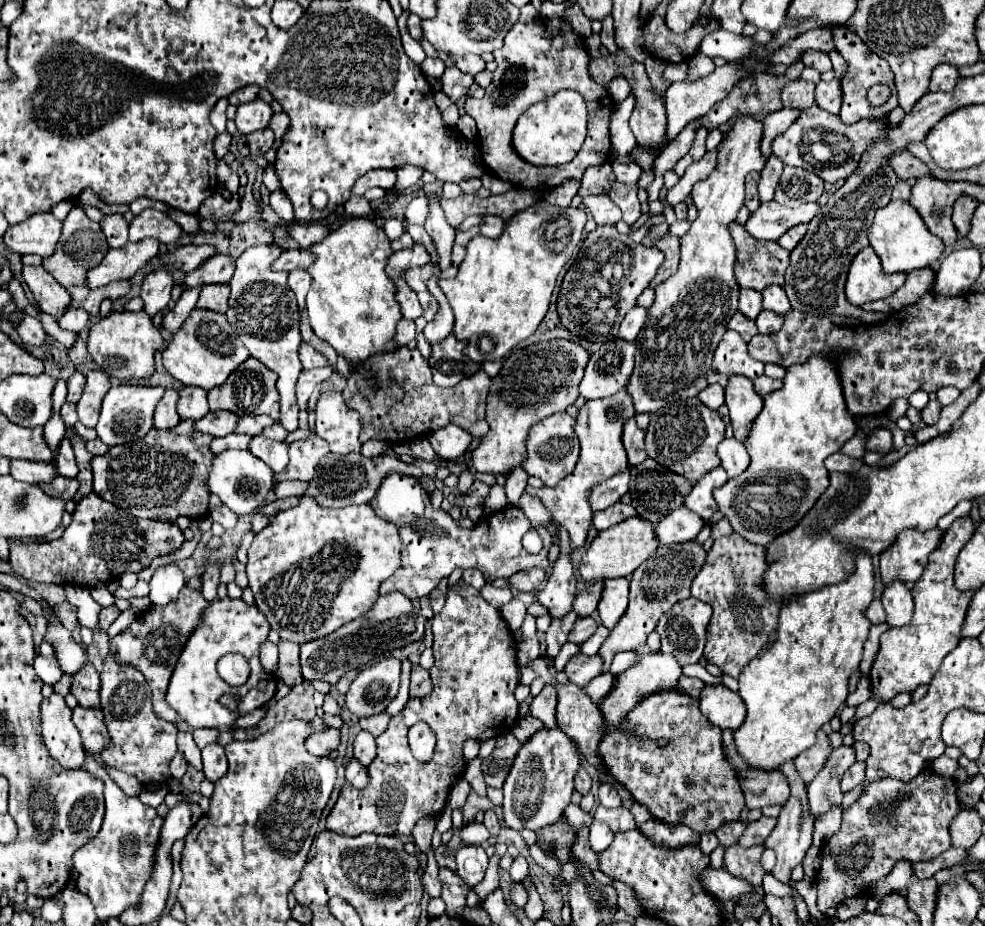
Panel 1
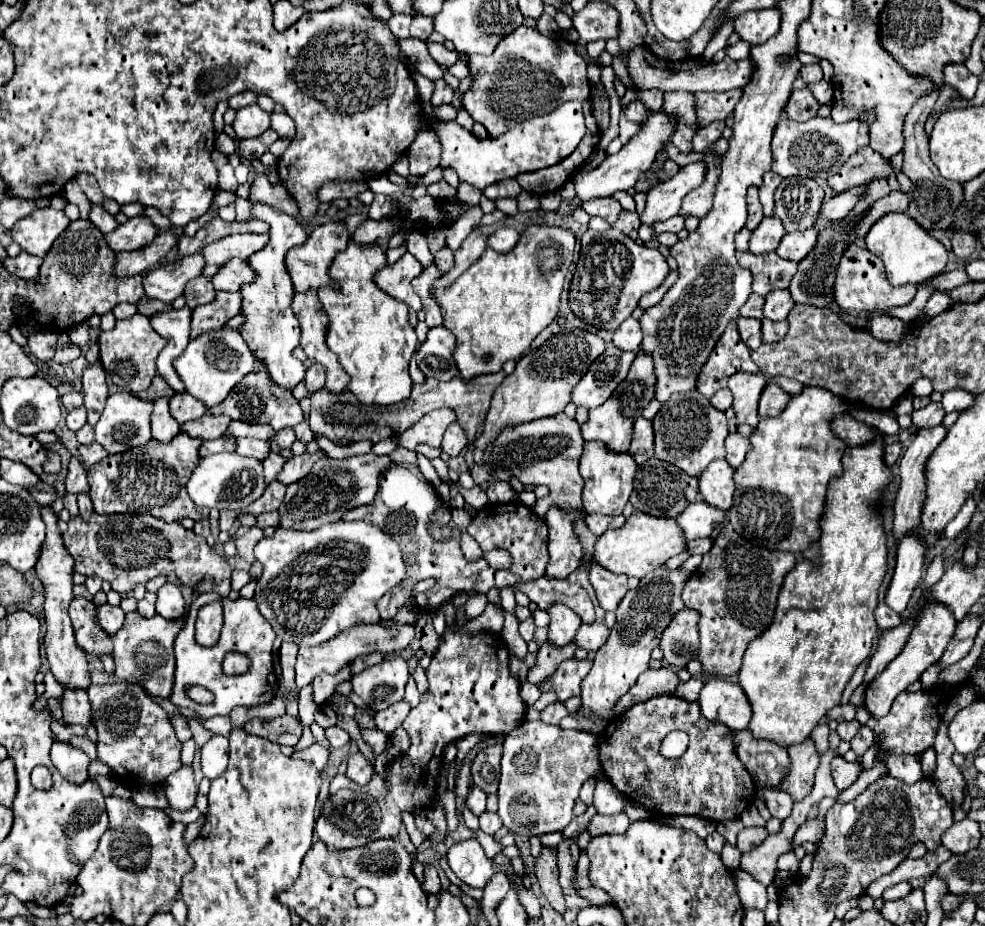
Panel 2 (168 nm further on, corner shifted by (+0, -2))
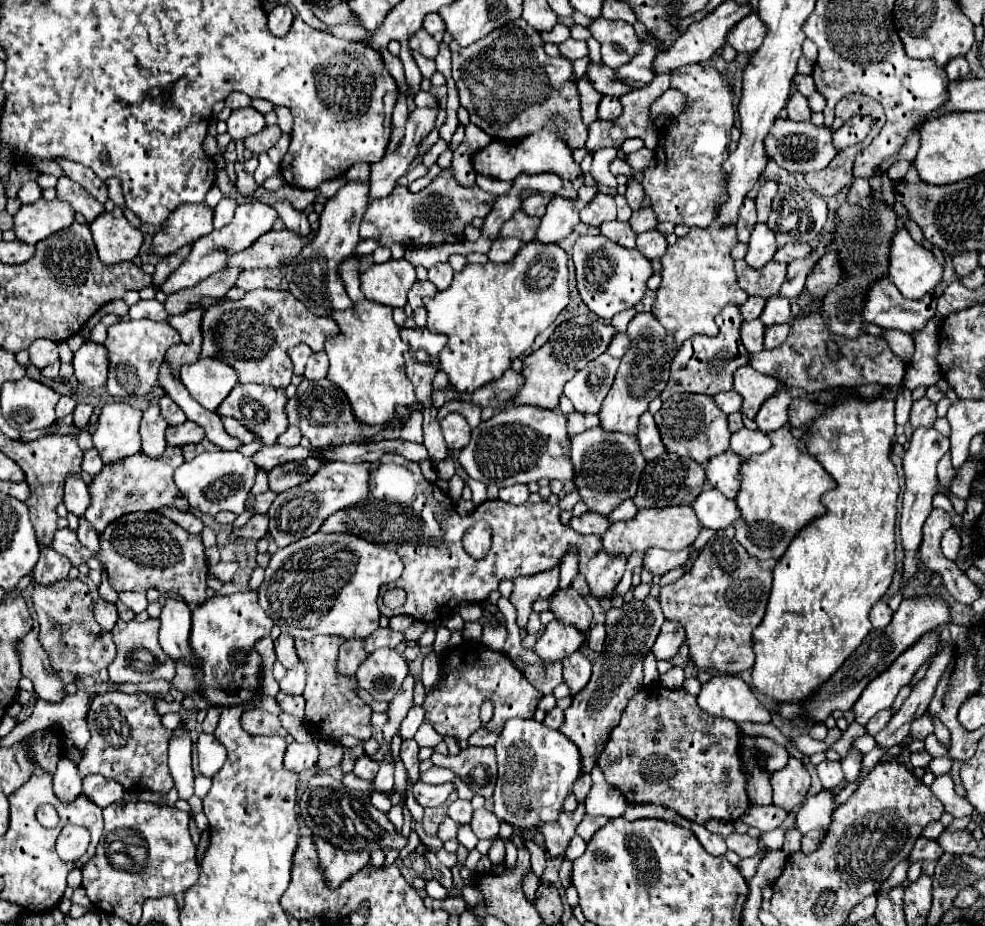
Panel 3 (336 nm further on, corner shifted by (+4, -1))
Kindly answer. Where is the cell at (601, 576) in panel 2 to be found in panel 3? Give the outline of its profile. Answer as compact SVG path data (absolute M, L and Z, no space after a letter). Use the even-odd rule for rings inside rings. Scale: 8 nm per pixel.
M388 453L372 463L368 499L360 505L352 505L352 509L334 513L324 521L320 531L354 533L362 539L394 549L404 561L404 573L392 585L384 585L380 589L378 609L386 617L404 613L418 621L424 619L424 623L446 619L460 603L486 601L504 579L516 579L520 575L532 575L556 567L570 545L578 545L580 573L586 577L596 599L612 593L626 571L626 559L608 557L600 545L600 537L580 535L564 527L558 519L558 505L484 501L474 509L474 513L462 517L456 513L454 501L436 483L424 479L418 463L396 453ZM476 521L486 521L492 531L492 547L482 559L470 557L462 547L464 531ZM392 587L402 587L408 593L406 603L396 611L390 611L382 603L382 595Z

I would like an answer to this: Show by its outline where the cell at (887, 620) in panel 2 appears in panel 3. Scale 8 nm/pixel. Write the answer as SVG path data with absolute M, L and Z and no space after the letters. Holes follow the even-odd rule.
M878 601L874 607L872 607L872 611L870 611L870 621L872 621L872 625L878 629L882 629L882 627L886 627L890 621L892 621L892 609L884 603L884 601Z

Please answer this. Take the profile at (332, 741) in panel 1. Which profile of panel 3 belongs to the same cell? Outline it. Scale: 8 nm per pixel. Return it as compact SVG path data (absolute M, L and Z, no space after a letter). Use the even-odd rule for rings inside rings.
M292 743L286 749L284 755L284 767L292 769L292 771L306 771L312 769L318 761L318 749L314 743Z

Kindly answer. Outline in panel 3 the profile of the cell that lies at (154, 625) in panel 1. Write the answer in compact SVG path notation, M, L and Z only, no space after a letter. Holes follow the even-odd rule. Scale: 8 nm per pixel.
M148 619L144 623L140 621L122 621L112 629L114 643L118 647L116 659L112 665L108 665L110 681L114 683L144 683L144 681L154 681L154 679L166 679L172 681L174 677L174 663L172 657L168 657L158 643L158 619Z

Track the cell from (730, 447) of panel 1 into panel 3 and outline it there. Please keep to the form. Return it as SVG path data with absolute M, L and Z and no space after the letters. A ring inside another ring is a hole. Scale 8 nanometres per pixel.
M740 429L740 431L732 433L728 451L732 451L732 453L736 453L736 455L746 459L746 457L750 457L754 453L764 453L768 447L770 447L770 441L768 441L766 433Z

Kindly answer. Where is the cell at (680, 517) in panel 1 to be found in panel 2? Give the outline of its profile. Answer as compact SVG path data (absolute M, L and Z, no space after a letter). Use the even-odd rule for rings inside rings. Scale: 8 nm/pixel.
M692 502L678 518L678 526L686 532L686 540L708 538L712 532L724 522L726 510L716 510L716 506L708 506L708 502Z

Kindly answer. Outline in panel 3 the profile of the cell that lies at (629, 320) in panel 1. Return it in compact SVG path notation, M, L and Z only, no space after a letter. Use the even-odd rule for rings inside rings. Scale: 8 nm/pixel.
M616 333L614 337L612 337L612 341L610 341L610 345L608 345L608 353L612 355L612 357L622 357L626 351L628 351L628 347L630 347L630 337L628 337L628 333Z

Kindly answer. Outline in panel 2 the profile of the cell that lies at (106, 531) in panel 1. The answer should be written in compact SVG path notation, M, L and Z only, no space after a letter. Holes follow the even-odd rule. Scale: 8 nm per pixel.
M92 514L90 522L84 522L80 516L70 518L68 530L62 536L64 546L74 556L74 572L84 576L100 576L112 584L112 590L126 594L138 584L164 574L174 574L180 584L196 590L196 586L210 576L212 592L228 596L232 568L228 562L218 556L208 544L206 538L196 536L192 530L186 530L180 522L164 522L152 514L110 514L100 516Z

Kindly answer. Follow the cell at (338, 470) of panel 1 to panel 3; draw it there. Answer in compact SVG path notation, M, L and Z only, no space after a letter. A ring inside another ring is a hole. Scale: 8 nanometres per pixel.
M328 463L322 465L310 481L296 485L278 493L276 501L268 509L270 517L270 533L278 547L286 547L302 537L308 537L320 529L320 525L336 511L346 509L358 501L368 497L368 479L370 479L370 465L364 463Z

